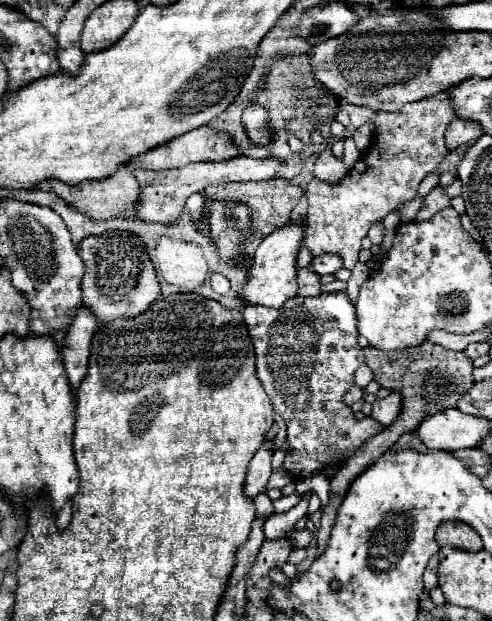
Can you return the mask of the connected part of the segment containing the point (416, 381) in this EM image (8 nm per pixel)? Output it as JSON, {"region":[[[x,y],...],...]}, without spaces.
{"region":[[[424,341],[414,347],[406,347],[402,351],[380,351],[376,347],[366,347],[364,357],[366,357],[366,365],[372,367],[372,371],[374,371],[374,379],[382,387],[398,391],[402,395],[402,411],[392,425],[388,425],[378,435],[364,441],[354,451],[354,455],[344,461],[340,471],[330,479],[330,501],[326,507],[322,507],[322,521],[320,521],[320,529],[316,533],[316,555],[322,555],[326,551],[326,545],[330,539],[330,529],[336,519],[336,511],[338,511],[352,479],[356,479],[356,475],[360,475],[360,471],[364,471],[364,467],[368,467],[368,463],[372,463],[372,459],[378,459],[382,451],[392,447],[402,433],[414,431],[422,423],[422,419],[436,415],[440,411],[446,411],[450,407],[456,407],[460,397],[466,395],[470,391],[470,387],[474,385],[472,359],[464,351],[452,351],[452,349],[446,349],[446,347],[430,343],[430,341]]]}

